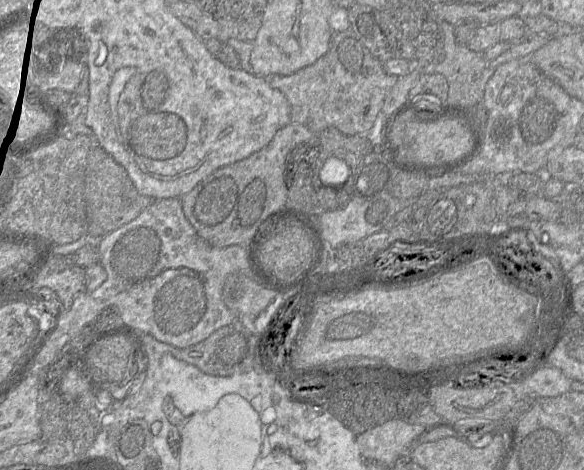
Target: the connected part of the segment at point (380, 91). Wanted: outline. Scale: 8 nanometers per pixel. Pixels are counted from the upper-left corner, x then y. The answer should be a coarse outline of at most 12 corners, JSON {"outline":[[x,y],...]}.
{"outline":[[351,29],[290,75],[265,78],[290,123],[374,128],[398,80]]}

